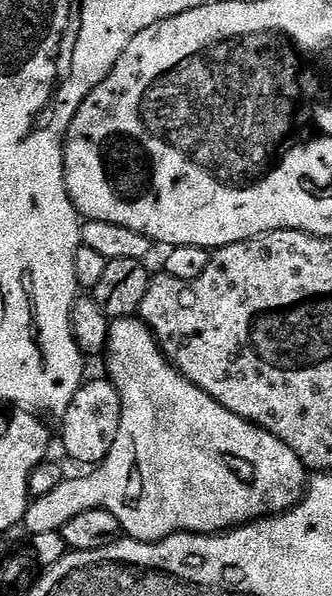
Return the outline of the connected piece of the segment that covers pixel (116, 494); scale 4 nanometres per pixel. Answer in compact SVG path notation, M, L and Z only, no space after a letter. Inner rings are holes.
M139 317L118 318L112 322L108 333L107 358L106 377L114 384L114 388L118 388L118 396L122 400L122 424L118 428L118 440L114 440L114 448L110 448L110 452L99 466L81 473L84 474L81 478L65 477L64 481L58 484L58 488L54 488L54 492L29 501L28 510L24 514L22 523L29 535L60 532L64 525L70 523L70 520L84 512L90 512L92 509L110 512L120 525L121 531L127 537L135 538L138 542L162 542L171 534L223 534L249 522L257 522L260 518L275 516L284 513L285 510L291 510L304 497L305 489L310 481L310 474L302 464L302 460L298 460L298 456L294 456L294 452L290 452L290 448L286 448L286 444L282 444L282 440L278 440L278 436L274 436L261 426L255 426L253 422L248 422L242 416L230 412L221 402L214 400L206 392L202 392L202 388L195 386L190 379L182 377L180 371L169 362L166 355L160 350L160 345L156 342L156 337L150 332L148 325L141 322Z

